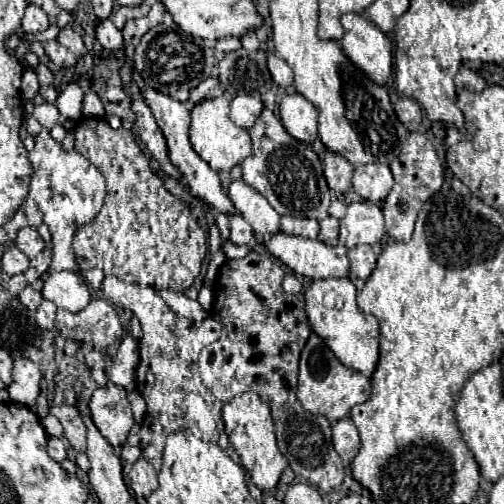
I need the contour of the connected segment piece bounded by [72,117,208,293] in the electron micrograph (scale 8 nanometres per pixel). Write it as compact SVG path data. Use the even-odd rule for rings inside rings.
M84 117L76 127L74 149L86 155L102 171L108 185L108 195L104 199L102 211L90 223L86 223L86 227L82 227L78 235L74 235L72 249L78 267L82 271L100 267L106 273L116 275L120 281L152 285L156 289L172 289L178 293L190 289L194 279L200 275L200 267L207 253L206 232L200 229L194 217L190 217L188 207L170 191L166 191L162 181L152 173L148 159L142 153L134 135L124 127L110 129L106 119L102 117Z

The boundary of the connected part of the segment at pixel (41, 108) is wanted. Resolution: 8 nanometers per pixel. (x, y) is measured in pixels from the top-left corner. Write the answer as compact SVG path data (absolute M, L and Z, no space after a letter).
M44 102L41 105L38 105L36 109L34 109L34 113L32 113L36 119L38 119L38 123L42 125L42 127L46 127L46 129L52 129L55 124L59 123L60 113L54 104L48 104Z

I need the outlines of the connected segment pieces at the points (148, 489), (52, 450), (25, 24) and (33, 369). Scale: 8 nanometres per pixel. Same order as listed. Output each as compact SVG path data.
M140 457L130 469L130 487L138 497L148 497L158 489L158 471L144 457Z
M50 437L50 439L48 439L48 455L50 455L54 461L62 463L62 461L66 459L66 447L64 447L64 443L62 443L60 439L56 439L56 437Z
M28 5L24 19L22 19L22 29L24 33L38 33L48 27L48 17L38 5Z
M28 357L14 359L12 369L12 383L8 385L10 399L14 403L22 403L26 407L32 407L40 394L40 369L36 363L32 363Z

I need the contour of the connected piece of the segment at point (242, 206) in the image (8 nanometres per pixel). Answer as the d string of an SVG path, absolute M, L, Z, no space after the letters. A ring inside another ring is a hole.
M234 181L228 187L228 197L254 229L256 243L264 245L272 235L280 233L280 215L254 189L244 185L242 181Z

